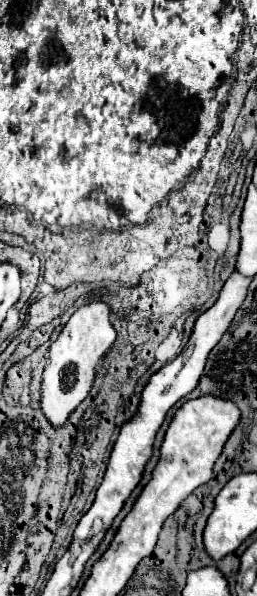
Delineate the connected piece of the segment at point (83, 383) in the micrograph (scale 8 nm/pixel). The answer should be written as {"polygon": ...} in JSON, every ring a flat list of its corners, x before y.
{"polygon":[[102,301,82,305,66,323,58,339,52,343,48,353,48,365,42,373,40,383,40,411,52,427,64,427,70,413,88,397,96,371,102,363,104,353,116,341,116,331,110,323,110,307]]}

